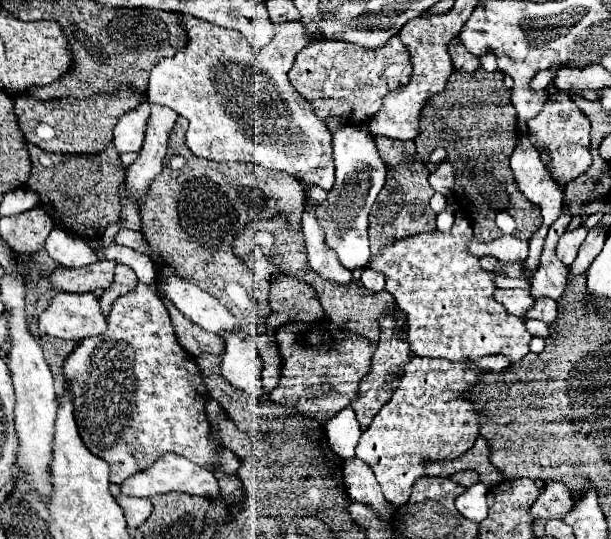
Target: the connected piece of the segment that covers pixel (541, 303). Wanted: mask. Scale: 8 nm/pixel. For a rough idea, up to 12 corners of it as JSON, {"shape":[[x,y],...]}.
{"shape":[[534,299],[526,317],[552,323],[556,319],[556,301]]}

